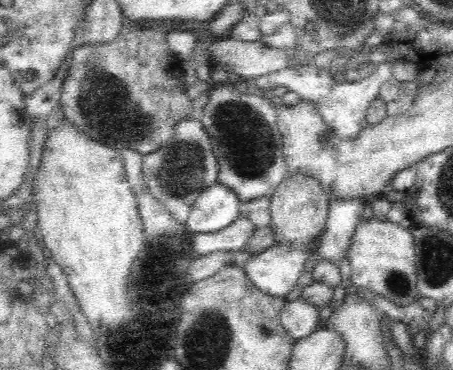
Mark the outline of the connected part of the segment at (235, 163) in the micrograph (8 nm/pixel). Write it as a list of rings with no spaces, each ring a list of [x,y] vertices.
[[[230,82],[211,84],[209,101],[203,105],[199,121],[210,137],[212,152],[216,157],[219,173],[217,182],[231,190],[240,201],[256,200],[259,197],[270,199],[276,187],[289,174],[282,150],[282,135],[277,127],[276,102],[266,100],[258,94],[242,94]]]

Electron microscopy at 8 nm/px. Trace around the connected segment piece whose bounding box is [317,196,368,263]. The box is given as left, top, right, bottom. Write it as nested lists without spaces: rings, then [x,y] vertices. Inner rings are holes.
[[[331,197],[317,256],[338,263],[347,256],[354,229],[363,218],[362,210],[368,205],[368,200]]]

